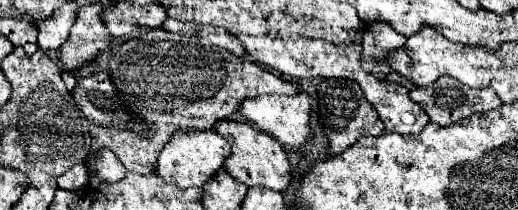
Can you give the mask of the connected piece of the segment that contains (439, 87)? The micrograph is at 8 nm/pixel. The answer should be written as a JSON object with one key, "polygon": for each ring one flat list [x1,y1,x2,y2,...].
{"polygon":[[449,76,437,78,431,86,417,86,415,90,411,90,409,96,415,104,421,106,421,110,429,116,431,122,435,122,437,126,443,126,443,128,451,126,451,124,455,124,463,118,469,118,471,114,487,112,487,110,501,106,501,100,495,94,495,90,491,90,491,88,467,88,467,86,463,86,461,82,457,82,455,78,449,78]]}

